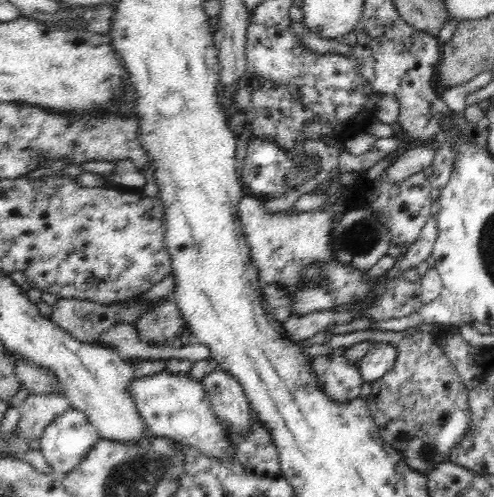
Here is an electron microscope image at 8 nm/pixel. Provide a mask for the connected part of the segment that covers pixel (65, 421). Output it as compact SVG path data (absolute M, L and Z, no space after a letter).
M70 406L45 429L39 450L58 475L66 475L86 458L100 438L88 417Z

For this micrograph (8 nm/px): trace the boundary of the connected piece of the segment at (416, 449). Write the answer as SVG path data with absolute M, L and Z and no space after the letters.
M418 331L403 337L397 345L394 366L384 376L373 380L367 389L369 393L365 397L379 434L386 444L402 454L408 467L415 472L428 474L436 464L446 462L450 450L456 447L470 427L471 416L465 384L430 332Z

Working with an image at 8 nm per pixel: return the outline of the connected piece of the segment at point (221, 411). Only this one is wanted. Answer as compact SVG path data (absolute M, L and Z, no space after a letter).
M218 369L204 374L200 381L214 414L223 423L228 423L240 437L246 437L255 422L252 421L252 409L238 381Z

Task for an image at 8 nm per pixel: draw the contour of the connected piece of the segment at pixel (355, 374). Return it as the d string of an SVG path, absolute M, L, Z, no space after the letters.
M344 354L316 355L312 357L310 367L318 374L318 383L324 393L336 401L358 398L365 389L359 362L350 362Z

